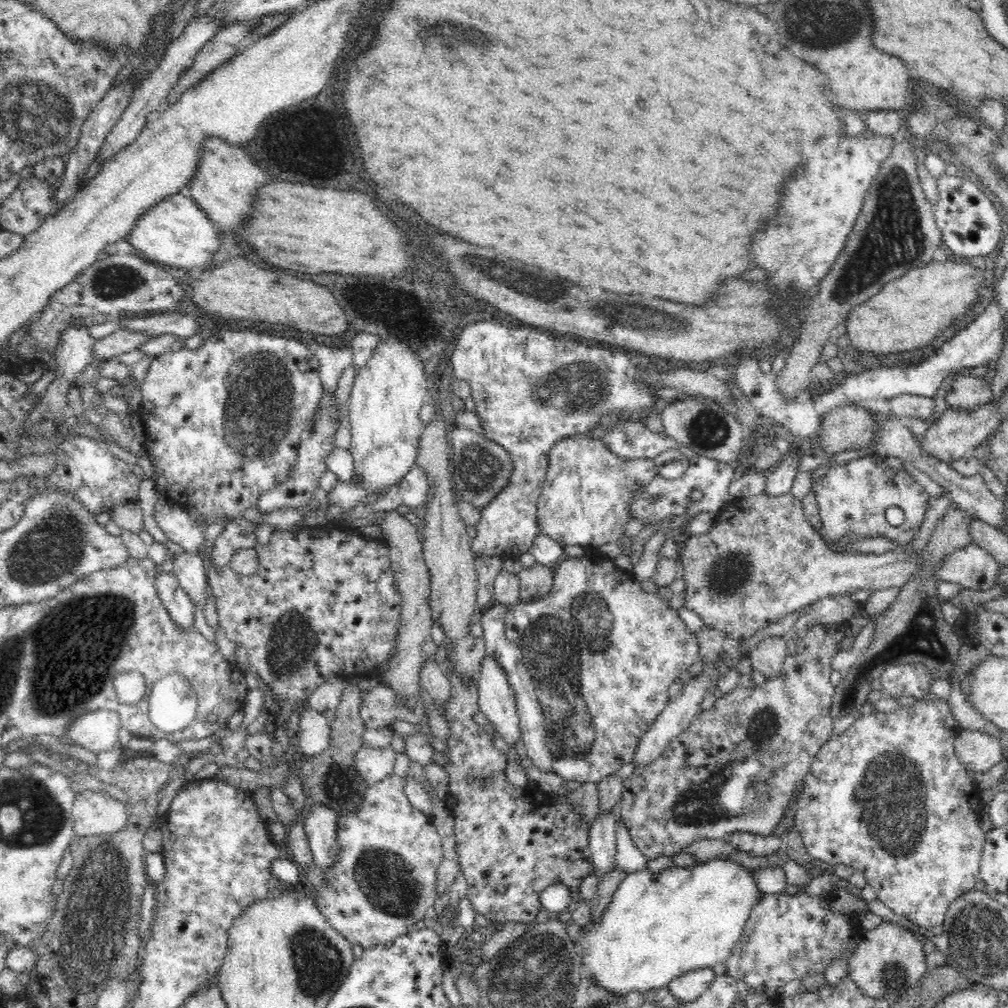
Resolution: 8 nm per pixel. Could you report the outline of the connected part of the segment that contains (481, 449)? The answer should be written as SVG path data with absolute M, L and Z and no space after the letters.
M455 426L447 437L452 447L450 468L454 492L456 492L458 500L468 501L476 509L482 510L510 483L514 461L510 459L510 453L504 447L494 440L486 438L482 432Z

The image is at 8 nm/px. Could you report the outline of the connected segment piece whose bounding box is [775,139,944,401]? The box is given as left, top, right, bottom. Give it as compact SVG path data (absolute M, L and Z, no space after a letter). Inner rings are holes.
M914 139L902 140L891 148L891 155L881 164L878 176L872 181L872 192L866 196L854 232L848 238L844 252L838 256L826 280L818 285L818 294L805 306L805 323L801 335L792 346L787 363L775 380L778 391L793 401L813 381L812 368L832 331L846 321L854 307L878 294L884 284L904 276L910 268L935 260L943 251L943 236L934 207L926 198L920 184Z

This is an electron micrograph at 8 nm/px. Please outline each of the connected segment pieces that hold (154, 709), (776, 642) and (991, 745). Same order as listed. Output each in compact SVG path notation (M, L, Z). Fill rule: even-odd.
M178 673L157 680L149 694L149 719L162 732L172 734L192 724L197 714L197 694Z
M783 637L763 638L749 654L753 668L763 676L773 677L781 672L785 658L788 656Z
M960 731L955 738L954 753L966 771L987 772L1001 762L1000 741L982 731Z

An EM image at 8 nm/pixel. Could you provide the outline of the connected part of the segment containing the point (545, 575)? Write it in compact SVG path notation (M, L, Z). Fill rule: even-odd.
M540 564L520 571L517 575L521 584L521 602L531 603L537 601L552 591L553 571L553 567Z

